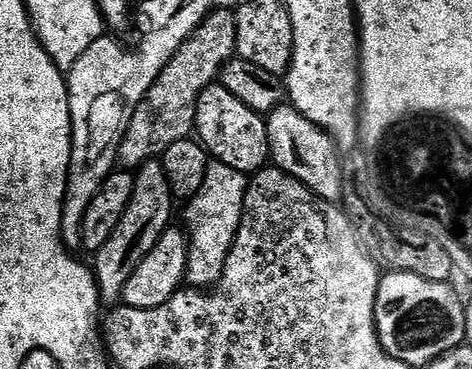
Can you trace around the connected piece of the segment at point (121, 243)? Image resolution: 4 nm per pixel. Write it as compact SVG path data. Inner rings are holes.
M162 161L147 162L139 167L135 174L133 200L129 200L129 208L125 208L125 216L121 216L121 224L105 240L105 244L94 255L93 273L99 285L99 296L104 303L115 304L122 299L125 284L129 284L129 276L137 272L137 264L149 256L149 252L157 244L159 237L172 225L171 222L170 182L166 178Z

